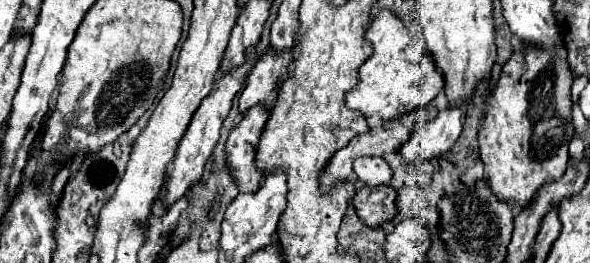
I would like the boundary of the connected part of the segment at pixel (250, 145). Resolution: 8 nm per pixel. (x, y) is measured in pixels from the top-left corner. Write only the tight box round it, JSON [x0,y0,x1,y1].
[227,105,269,191]

